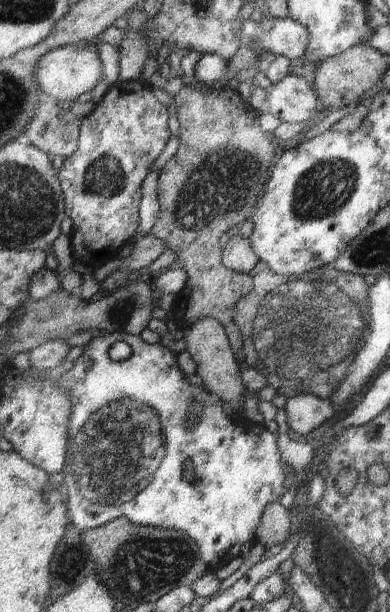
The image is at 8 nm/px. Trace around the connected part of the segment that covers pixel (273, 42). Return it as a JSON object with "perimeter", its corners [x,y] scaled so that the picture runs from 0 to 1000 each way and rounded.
{"perimeter":[[[672,26],[667,38],[636,33],[618,39],[621,74],[646,74],[659,82],[672,78],[705,92],[723,90],[741,98],[782,92],[795,60],[790,47],[741,26],[726,31]]]}

